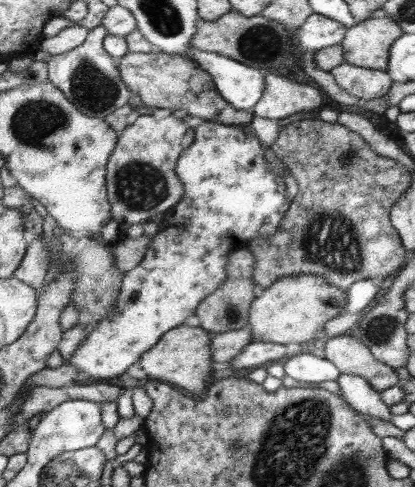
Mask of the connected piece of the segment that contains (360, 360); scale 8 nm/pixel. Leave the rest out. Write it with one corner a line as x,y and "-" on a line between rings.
355,335
328,339
323,357
330,360
341,373
361,376
379,393
399,382
396,369
377,360

